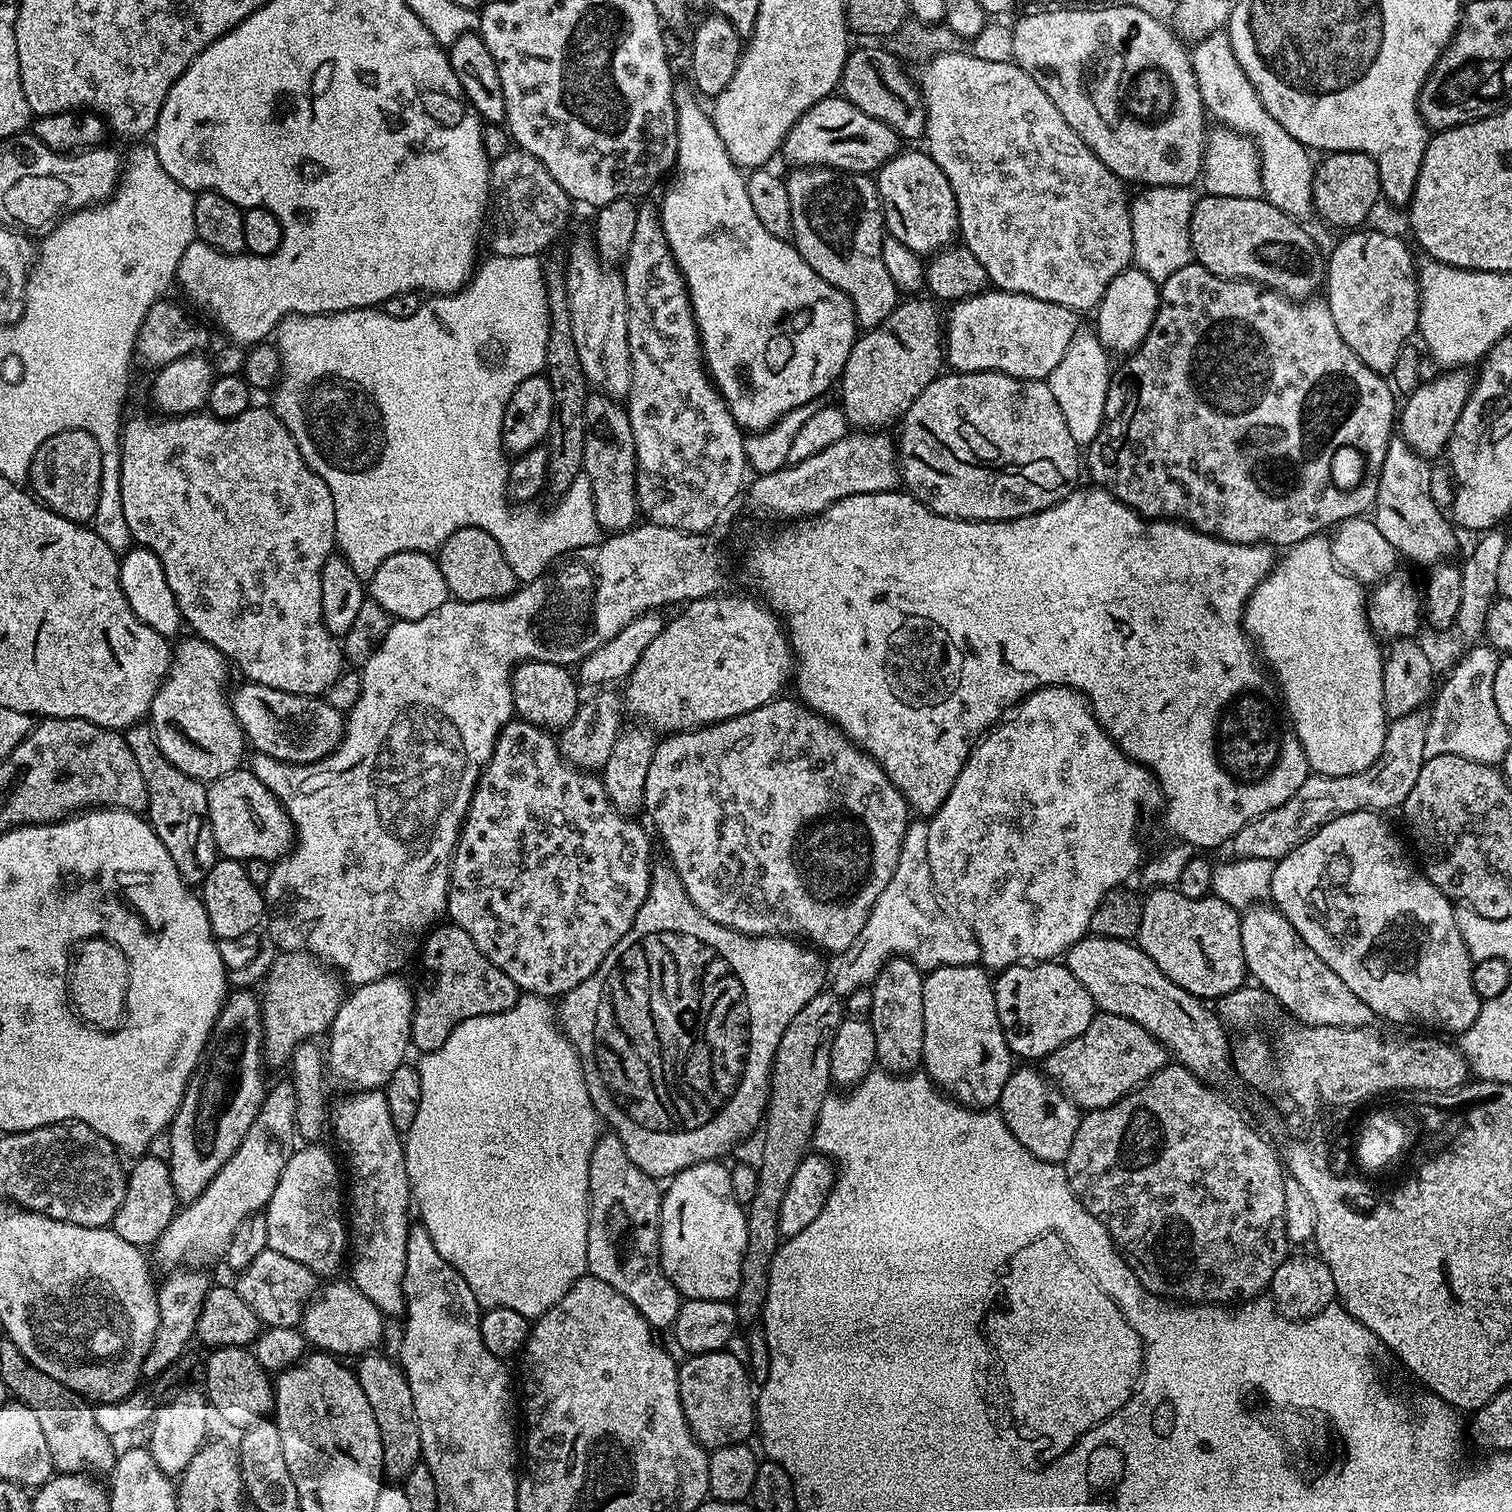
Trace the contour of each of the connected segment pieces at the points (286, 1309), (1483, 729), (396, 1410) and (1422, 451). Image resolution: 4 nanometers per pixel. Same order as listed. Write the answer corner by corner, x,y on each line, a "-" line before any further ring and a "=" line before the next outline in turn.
268,1248
250,1266
246,1266
234,1281
236,1292
258,1314
261,1325
272,1327
296,1328
304,1314
304,1305
316,1295
318,1278
302,1262
294,1262
294,1258
286,1258
286,1254
278,1254
=
1446,692
1437,695
1435,704
1436,710
1431,713
1428,724
1425,759
1458,754
1493,766
1503,763
1505,754
1500,752
1500,744
1492,744
1494,696
1460,696
1460,692
=
373,1350
365,1352
359,1357
355,1365
356,1381
362,1386
362,1394
370,1401
370,1410
374,1410
374,1418
378,1421
378,1434
382,1434
382,1462
384,1463
383,1475
389,1481
400,1482
408,1476
416,1466
421,1463
422,1434
418,1430
418,1414
414,1414
414,1394
410,1394
410,1386
404,1377
404,1370
395,1359
385,1356
383,1351
=
1444,370
1433,380
1426,380
1420,387
1407,393
1405,402
1398,412
1398,430
1402,439
1422,457
1433,458
1445,451
1448,440
1454,434
1454,426
1472,393
1473,373
1468,370

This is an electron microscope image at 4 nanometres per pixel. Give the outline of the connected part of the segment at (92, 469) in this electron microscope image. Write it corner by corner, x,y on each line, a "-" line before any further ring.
67,428
54,434
54,438
46,438
46,442
38,446
38,454
34,454
28,480
35,499
45,508
75,524
95,521
102,486
102,454
98,442
86,434
84,428

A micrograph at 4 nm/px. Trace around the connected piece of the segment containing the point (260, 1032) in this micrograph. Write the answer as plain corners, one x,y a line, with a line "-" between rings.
233,991
208,1035
200,1061
188,1079
184,1100
170,1125
168,1169
177,1201
196,1200
210,1186
214,1174
226,1166
230,1154
238,1150
250,1122
264,1101
264,1027
260,1000
252,992

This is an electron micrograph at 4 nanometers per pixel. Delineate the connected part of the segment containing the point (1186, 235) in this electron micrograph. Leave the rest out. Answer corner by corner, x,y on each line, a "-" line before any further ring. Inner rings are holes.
1147,187
1144,194
1131,201
1133,263
1157,284
1193,263
1190,218
1198,196
1192,191
1191,187

